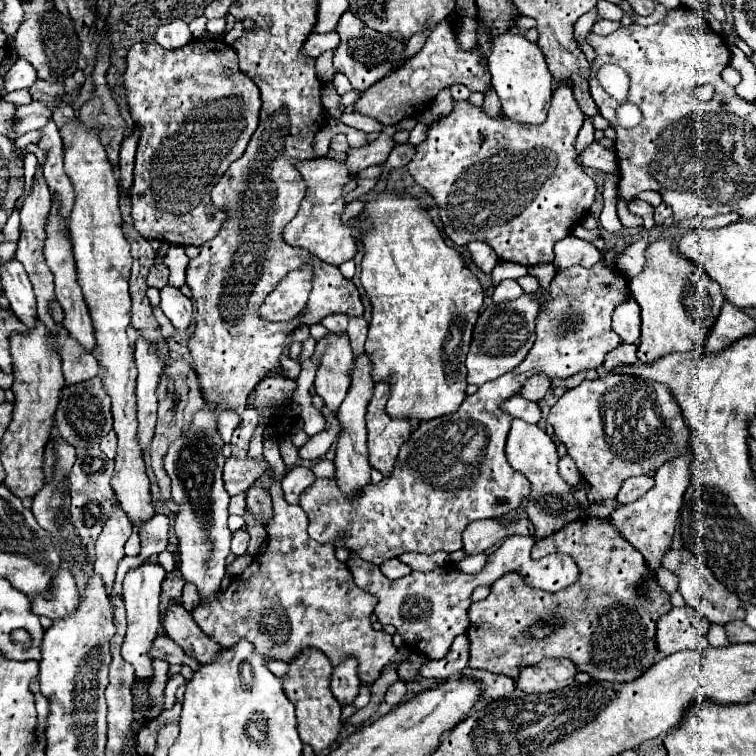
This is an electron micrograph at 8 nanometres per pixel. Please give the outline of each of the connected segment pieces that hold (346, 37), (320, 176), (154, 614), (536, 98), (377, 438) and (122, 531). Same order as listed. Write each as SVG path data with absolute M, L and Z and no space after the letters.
M346 11L338 25L336 25L336 33L340 35L342 43L340 47L334 51L334 67L338 73L344 73L352 87L358 91L366 91L368 87L372 87L376 81L380 81L382 77L386 77L394 65L394 61L398 61L406 49L404 41L378 33L370 27L366 27L358 17L354 17L350 11Z
M330 157L300 161L296 167L300 175L304 177L304 181L308 183L308 191L300 205L298 215L284 229L284 241L294 247L308 249L312 255L316 255L324 263L342 265L344 261L352 259L358 251L358 241L354 237L352 223L342 221L342 213L346 205L342 189L350 179L354 179L354 173L348 173L342 161L334 161Z
M144 561L144 565L132 569L124 577L124 603L126 603L126 621L128 621L128 631L124 635L122 643L122 657L126 663L134 667L136 679L138 681L148 681L154 675L152 669L152 657L150 649L154 645L154 639L158 637L160 631L160 611L158 611L158 599L160 599L160 585L166 577L166 571L162 565L154 565L150 561Z
M504 33L492 43L492 53L488 57L488 67L492 73L492 87L500 97L502 115L516 123L540 125L546 121L552 99L552 75L544 63L544 55L536 43L530 43L518 33Z
M376 383L374 395L368 403L366 431L368 431L368 457L370 465L388 477L394 469L400 445L410 437L410 423L406 419L392 419L386 413L390 385Z
M116 505L116 509L112 509L112 517L108 517L100 537L96 539L96 555L94 555L96 557L94 569L96 573L102 575L108 591L112 591L116 567L124 557L124 543L128 541L130 535L132 535L132 527L128 523L128 517Z

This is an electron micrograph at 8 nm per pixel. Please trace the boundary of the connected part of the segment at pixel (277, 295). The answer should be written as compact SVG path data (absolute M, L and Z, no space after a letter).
M306 263L300 269L290 271L278 287L266 297L260 307L260 315L268 321L276 319L294 319L308 303L308 295L312 291L312 265Z

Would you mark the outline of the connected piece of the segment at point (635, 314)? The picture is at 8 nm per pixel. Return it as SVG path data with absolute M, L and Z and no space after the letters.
M632 299L618 305L612 315L612 329L620 335L622 343L636 343L640 339L640 305Z

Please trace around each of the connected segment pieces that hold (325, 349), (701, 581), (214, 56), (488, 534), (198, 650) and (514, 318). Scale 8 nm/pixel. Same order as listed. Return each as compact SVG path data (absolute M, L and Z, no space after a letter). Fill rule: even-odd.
M330 333L324 341L316 345L312 359L320 363L316 371L314 389L324 399L324 405L332 413L338 413L340 403L344 401L350 389L350 373L354 361L348 335Z
M684 553L684 561L680 565L680 569L676 571L676 577L680 581L680 593L682 597L686 599L686 603L698 611L702 611L710 623L718 623L718 625L726 625L730 619L744 619L744 605L742 601L730 593L720 581L716 581L716 577L712 575L712 571L698 559L694 557L692 553Z
M194 39L178 51L166 51L154 41L136 43L128 53L124 85L132 117L136 125L142 127L130 195L134 227L148 241L154 239L182 247L198 247L210 241L228 217L226 211L212 205L210 191L228 171L230 163L246 151L246 145L258 127L262 101L256 83L240 73L238 57L230 45L224 41Z
M526 517L516 521L498 521L498 519L476 521L476 523L470 523L462 533L464 551L468 555L484 553L492 549L498 541L510 535L532 535L532 533L534 533L534 527Z
M180 603L170 605L168 615L162 621L164 631L172 641L176 641L190 657L198 659L200 663L212 661L216 653L222 651L222 645L212 641L192 619L192 613L188 613Z
M524 275L518 281L524 289L524 293L518 299L504 301L498 305L492 303L480 311L480 317L474 327L470 353L466 357L468 383L472 385L484 385L486 381L492 381L508 373L516 365L520 365L536 341L536 317L540 313L540 303L532 297L532 293L538 289L538 279L532 275ZM526 281L532 281L532 283L526 285Z

